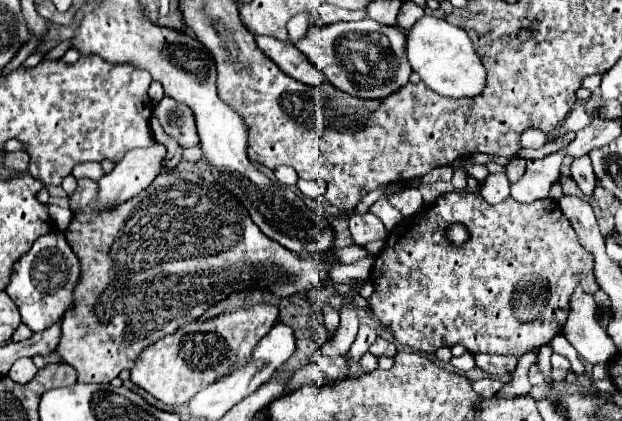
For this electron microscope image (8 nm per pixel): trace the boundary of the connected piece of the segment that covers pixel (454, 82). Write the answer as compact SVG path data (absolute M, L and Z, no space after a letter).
M423 16L409 30L405 30L405 56L413 68L421 76L421 82L433 92L447 98L465 98L479 94L485 82L485 68L475 54L475 48L465 30L449 24L443 18Z

